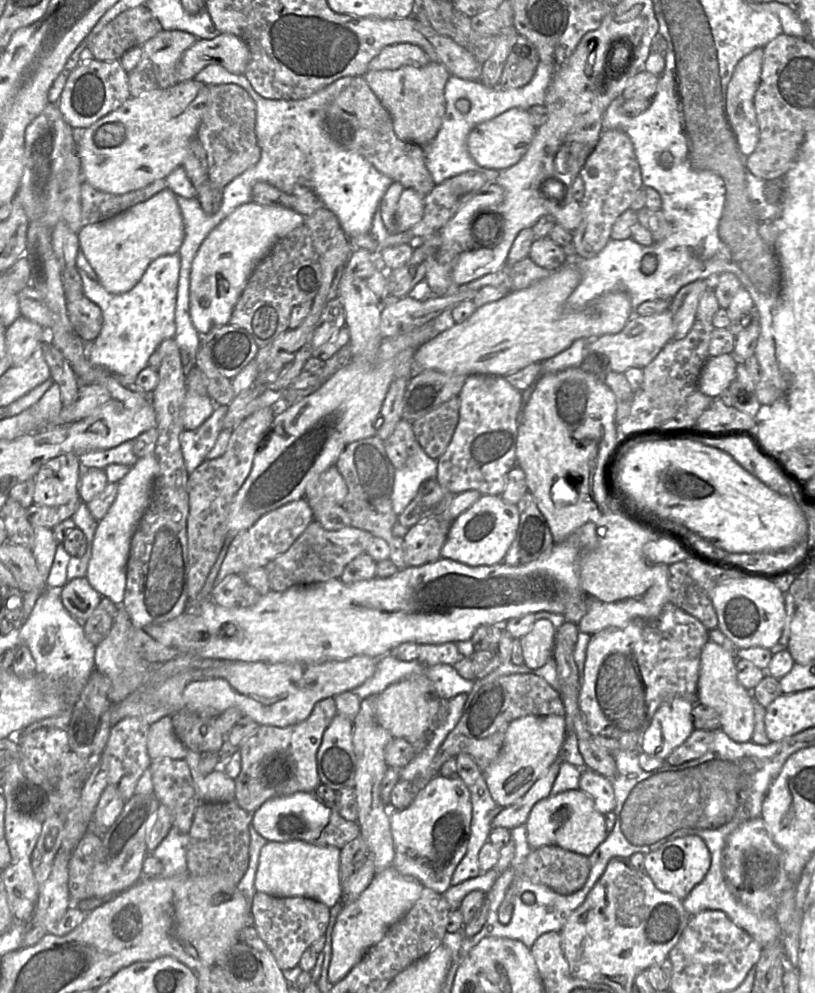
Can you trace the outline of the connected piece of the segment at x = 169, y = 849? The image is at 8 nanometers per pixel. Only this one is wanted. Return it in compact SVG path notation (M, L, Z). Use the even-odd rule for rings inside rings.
M172 826L164 839L148 855L159 859L163 866L163 875L171 877L176 871L189 872L186 859L188 844L189 835Z

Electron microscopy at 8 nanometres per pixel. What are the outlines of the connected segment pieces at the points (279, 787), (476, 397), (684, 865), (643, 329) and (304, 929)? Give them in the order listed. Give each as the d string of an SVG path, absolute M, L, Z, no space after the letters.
M334 698L318 701L303 721L286 727L259 725L238 748L241 770L235 778L235 802L249 813L275 797L297 792L314 792L321 784L317 772L317 751L322 737L337 714Z
M470 375L461 392L459 421L444 454L437 460L436 480L453 495L476 490L501 496L508 472L516 465L516 440L523 409L522 392L505 377Z
M696 835L676 838L645 855L645 873L656 888L684 900L704 879L711 865L710 852L702 838Z
M669 308L661 313L645 317L634 313L620 332L588 340L587 355L591 353L604 355L608 359L610 370L618 373L624 373L630 368L644 369L673 339L674 334L675 324Z
M256 891L251 902L251 915L259 937L284 971L296 967L302 954L325 934L330 908L311 898L275 897Z

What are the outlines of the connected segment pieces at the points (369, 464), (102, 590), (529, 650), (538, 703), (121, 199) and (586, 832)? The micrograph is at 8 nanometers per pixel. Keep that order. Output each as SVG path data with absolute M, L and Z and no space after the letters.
M376 435L350 443L341 452L336 467L347 485L344 508L351 519L351 527L385 540L390 547L389 559L402 570L406 568L404 540L393 533L393 527L398 523L398 515L392 507L395 469L386 454L384 443Z
M154 453L140 457L118 482L116 499L105 516L99 520L95 531L86 578L102 597L109 598L118 606L122 604L125 594L126 567L131 539L149 506L158 471L159 463Z
M537 620L531 630L520 639L524 664L531 669L542 667L553 655L556 629L550 621Z
M510 674L487 683L464 708L461 719L442 742L428 768L411 782L414 797L432 778L440 775L440 768L447 760L465 753L484 770L499 755L506 730L513 720L525 716L548 715L565 716L566 711L560 693L542 677L533 674Z
M158 179L131 192L111 194L83 180L80 190L81 227L109 220L165 189L168 189L165 179Z
M580 789L550 795L540 800L532 808L525 826L527 841L532 849L558 846L587 857L608 835L604 815L597 810L592 798Z

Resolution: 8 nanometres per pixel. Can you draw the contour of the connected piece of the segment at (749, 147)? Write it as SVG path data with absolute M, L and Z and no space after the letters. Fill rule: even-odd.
M756 48L744 56L735 66L727 89L727 115L730 126L735 134L738 147L743 155L754 152L759 141L759 126L757 122L754 97L760 83L764 50Z

